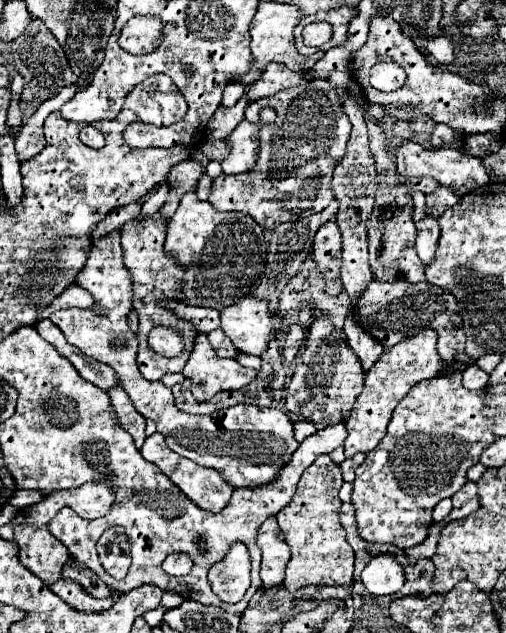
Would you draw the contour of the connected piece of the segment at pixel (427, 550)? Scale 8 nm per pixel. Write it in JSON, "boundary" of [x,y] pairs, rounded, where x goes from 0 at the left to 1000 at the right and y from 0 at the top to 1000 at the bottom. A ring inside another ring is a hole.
{"boundary":[[[856,828],[852,837],[848,837],[844,853],[840,853],[836,859],[828,859],[828,863],[804,869],[808,888],[824,888],[828,882],[852,882],[852,878],[864,872],[864,856],[868,856],[868,847],[860,847],[860,828]]]}

